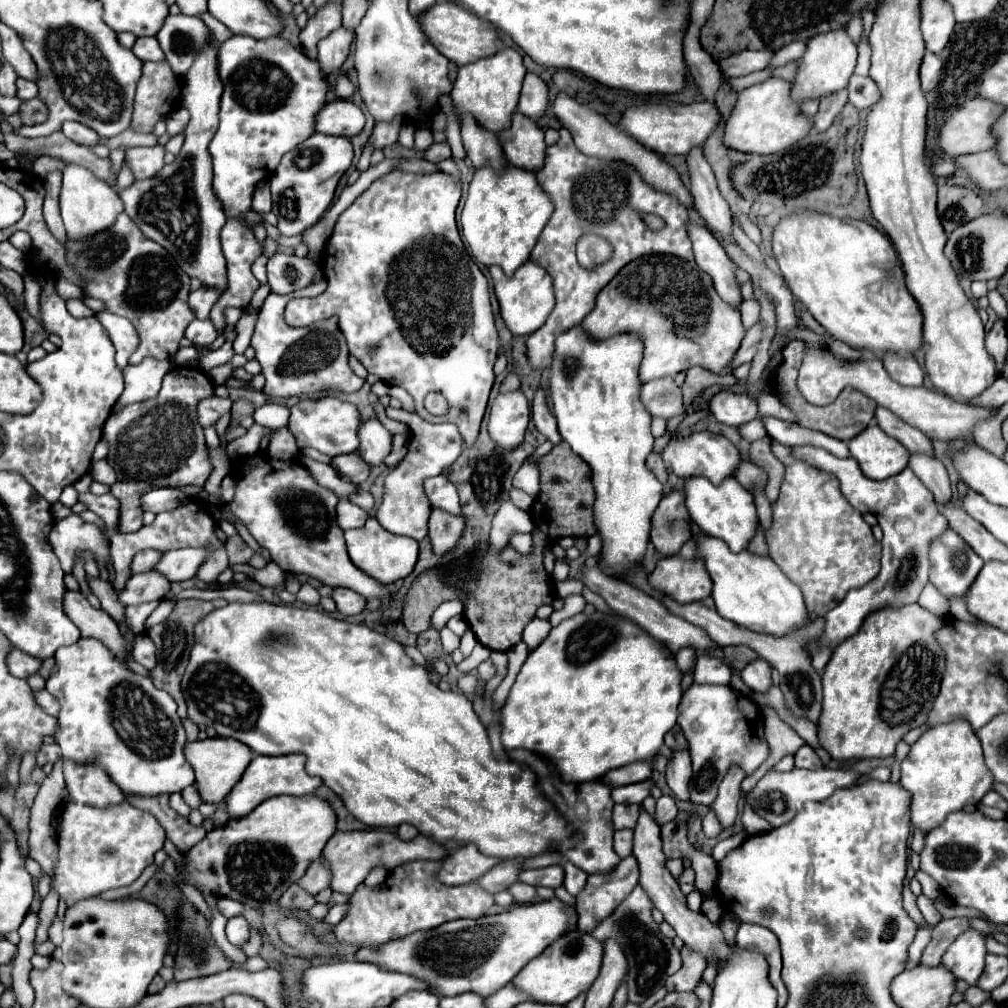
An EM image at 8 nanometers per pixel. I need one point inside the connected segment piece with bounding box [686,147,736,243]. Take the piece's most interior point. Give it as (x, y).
(712, 207)

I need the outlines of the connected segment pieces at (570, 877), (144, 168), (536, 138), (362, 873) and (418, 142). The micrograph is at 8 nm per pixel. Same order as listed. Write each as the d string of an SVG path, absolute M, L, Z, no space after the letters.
M566 861L566 863L564 863L564 871L566 871L564 887L566 887L566 891L568 891L570 895L574 895L574 897L576 897L576 895L584 889L588 875L586 875L582 869L578 869L576 865L572 865L570 861Z
M132 147L126 151L126 163L134 171L136 179L154 177L164 167L164 147Z
M514 113L510 127L496 135L510 165L538 171L544 163L544 131L534 119Z
M370 829L370 831L344 831L344 833L334 833L328 845L324 847L324 857L332 867L334 879L330 883L332 891L348 893L352 895L360 883L364 883L366 875L376 869L376 865L384 865L384 869L392 871L400 865L406 865L408 861L440 861L448 855L448 851L426 839L424 835L418 835L414 841L400 841L396 833L382 831L382 829Z
M430 129L416 130L414 135L414 146L416 149L425 151L427 149L426 146L428 145L429 148L433 142L433 135Z

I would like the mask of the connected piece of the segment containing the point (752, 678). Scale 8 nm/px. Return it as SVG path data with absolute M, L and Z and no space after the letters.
M756 659L742 669L742 681L756 693L766 693L772 687L770 665L764 659Z

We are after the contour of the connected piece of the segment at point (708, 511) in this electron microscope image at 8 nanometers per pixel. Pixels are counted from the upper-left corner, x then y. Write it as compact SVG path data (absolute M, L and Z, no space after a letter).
M690 477L686 479L686 507L690 511L692 521L710 537L722 539L732 551L740 553L748 549L752 543L756 529L758 529L758 517L756 517L756 505L752 493L748 493L734 477L722 481L720 485L712 485L704 477Z

